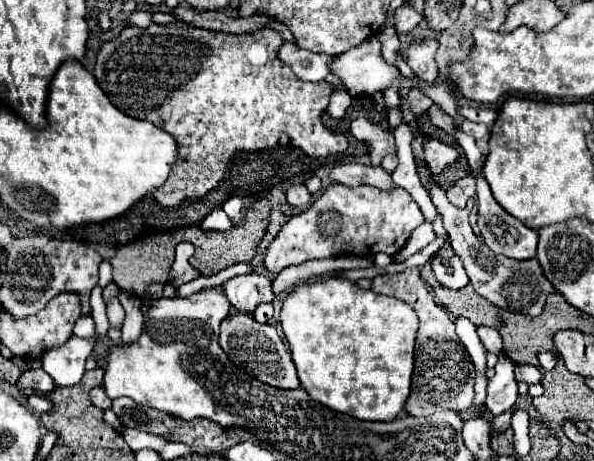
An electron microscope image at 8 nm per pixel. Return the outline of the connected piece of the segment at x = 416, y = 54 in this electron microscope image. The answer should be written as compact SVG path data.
M437 40L413 42L407 50L407 64L425 82L433 82L437 78L437 66L433 60L435 50L437 50Z

